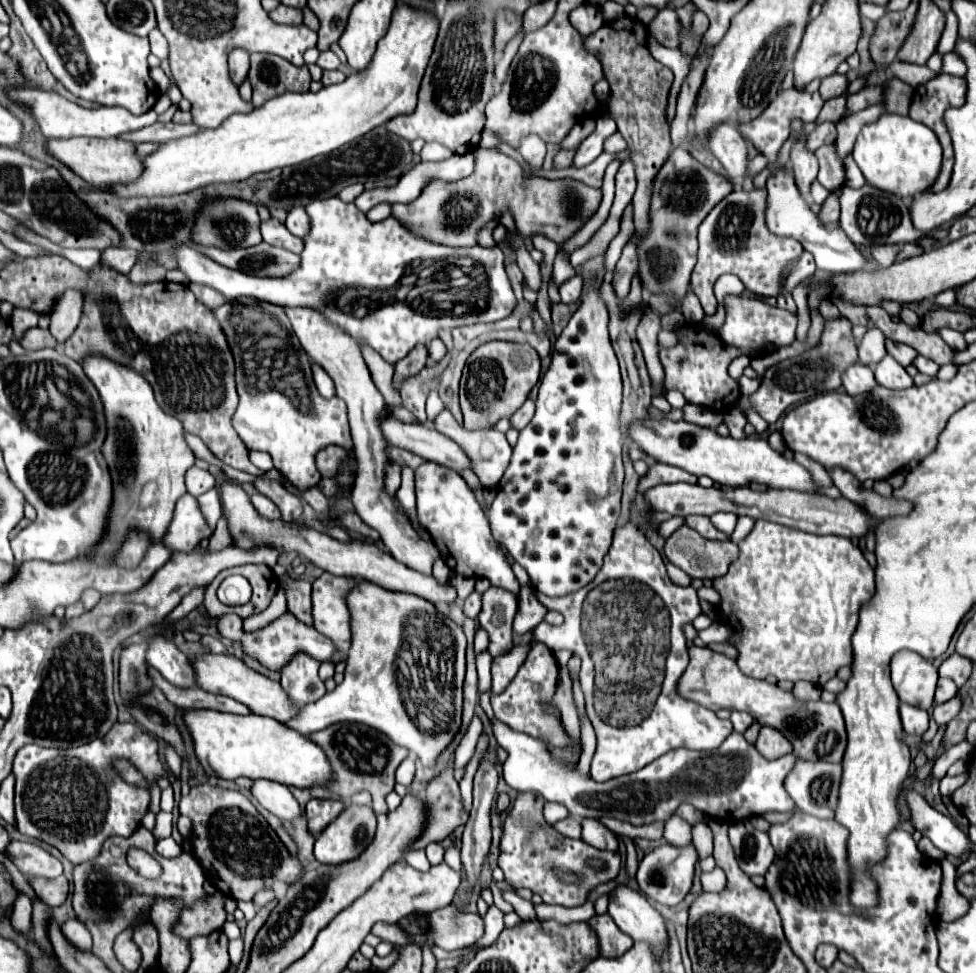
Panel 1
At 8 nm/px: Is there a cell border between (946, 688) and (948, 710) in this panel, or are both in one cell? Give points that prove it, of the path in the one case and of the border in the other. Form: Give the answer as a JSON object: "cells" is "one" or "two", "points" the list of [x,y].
{"cells":"two","points":[[937,704],[947,702],[947,700],[954,698],[959,693]]}

